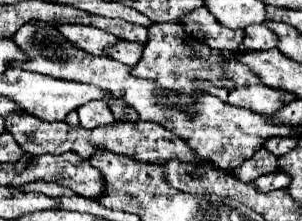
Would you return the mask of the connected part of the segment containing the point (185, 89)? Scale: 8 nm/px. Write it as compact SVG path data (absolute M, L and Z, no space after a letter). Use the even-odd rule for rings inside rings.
M154 23L148 29L148 43L144 47L142 61L132 69L134 77L142 79L154 79L162 89L174 89L180 97L184 97L180 103L186 105L192 93L198 89L192 85L192 79L208 79L214 85L226 85L232 87L230 81L222 77L220 63L224 61L224 55L216 49L210 49L208 45L202 45L200 41L190 41L186 37L186 31L180 23Z

